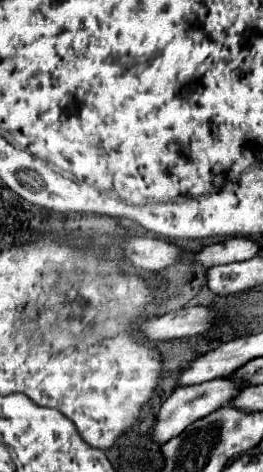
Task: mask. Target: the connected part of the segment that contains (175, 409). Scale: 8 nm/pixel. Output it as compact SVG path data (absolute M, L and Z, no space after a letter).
M215 378L215 380L209 380L209 382L203 382L203 384L197 384L197 386L187 386L187 388L175 388L175 392L163 402L163 406L159 408L159 414L157 414L157 422L155 426L149 430L149 436L157 442L157 444L165 444L167 440L175 438L177 434L181 434L189 424L209 416L211 412L215 412L217 408L225 406L243 386L233 382L233 380L227 380L227 378Z

